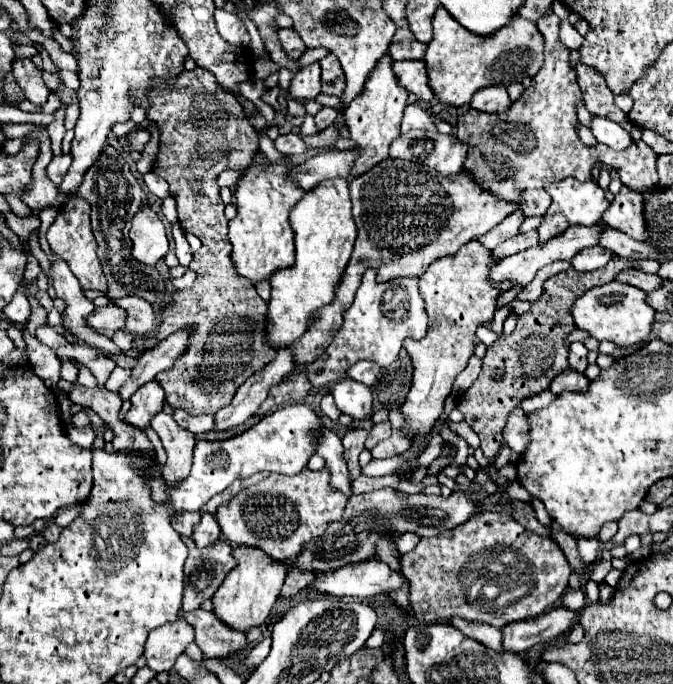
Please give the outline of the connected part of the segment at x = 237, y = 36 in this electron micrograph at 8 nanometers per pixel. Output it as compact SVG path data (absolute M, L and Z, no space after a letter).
M218 8L216 14L214 14L214 18L216 18L218 32L220 32L220 36L226 42L236 44L236 46L246 46L250 42L250 36L246 32L246 26L244 26L244 22L236 14Z

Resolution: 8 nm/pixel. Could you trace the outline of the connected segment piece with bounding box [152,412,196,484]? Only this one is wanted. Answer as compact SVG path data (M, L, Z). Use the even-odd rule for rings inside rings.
M166 412L156 414L156 418L152 420L152 428L158 434L158 438L162 440L162 446L168 454L168 460L162 466L162 478L168 484L182 482L190 474L192 450L196 444L194 436L188 434L184 428L180 428L174 422L172 414L166 414Z

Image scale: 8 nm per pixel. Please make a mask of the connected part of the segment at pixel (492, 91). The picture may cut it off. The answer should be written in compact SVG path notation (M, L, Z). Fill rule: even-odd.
M488 86L484 90L478 90L470 100L470 106L482 112L504 112L506 108L510 108L510 104L512 100L508 98L504 86Z

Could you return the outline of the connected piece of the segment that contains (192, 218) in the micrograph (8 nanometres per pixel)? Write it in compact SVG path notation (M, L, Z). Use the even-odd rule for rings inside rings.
M184 70L172 82L164 82L162 78L156 78L152 82L152 88L148 90L148 110L146 118L156 122L160 126L160 146L154 156L152 172L160 178L164 178L170 184L170 196L176 200L178 220L184 232L192 232L200 238L202 248L194 252L190 268L196 272L196 282L188 290L180 290L172 294L172 300L168 306L160 310L160 322L152 336L148 336L144 346L156 348L164 338L170 334L186 328L190 330L190 340L184 350L184 354L172 364L170 370L164 370L156 376L156 382L166 392L166 402L176 410L182 408L190 414L216 414L220 408L228 406L236 394L236 390L256 372L260 366L266 366L272 358L276 358L276 348L268 346L268 338L264 338L264 330L268 328L266 322L266 302L258 296L252 282L246 278L238 278L232 260L228 244L228 218L224 216L224 202L220 198L220 186L216 184L220 172L230 168L246 168L252 164L252 154L258 150L258 134L250 126L244 110L240 104L236 104L234 96L224 92L216 78L204 70Z

